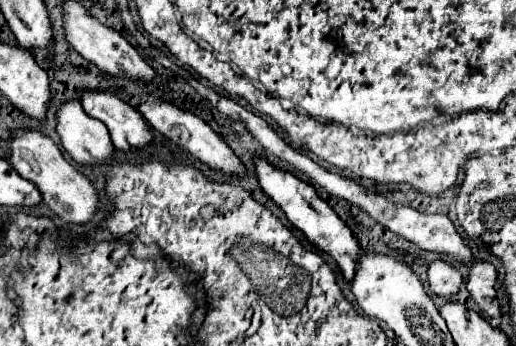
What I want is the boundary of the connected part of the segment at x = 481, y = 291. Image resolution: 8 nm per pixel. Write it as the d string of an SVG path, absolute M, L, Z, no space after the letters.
M476 262L470 266L466 288L470 296L476 300L482 312L486 312L490 318L500 318L500 306L496 300L496 268L490 262Z

